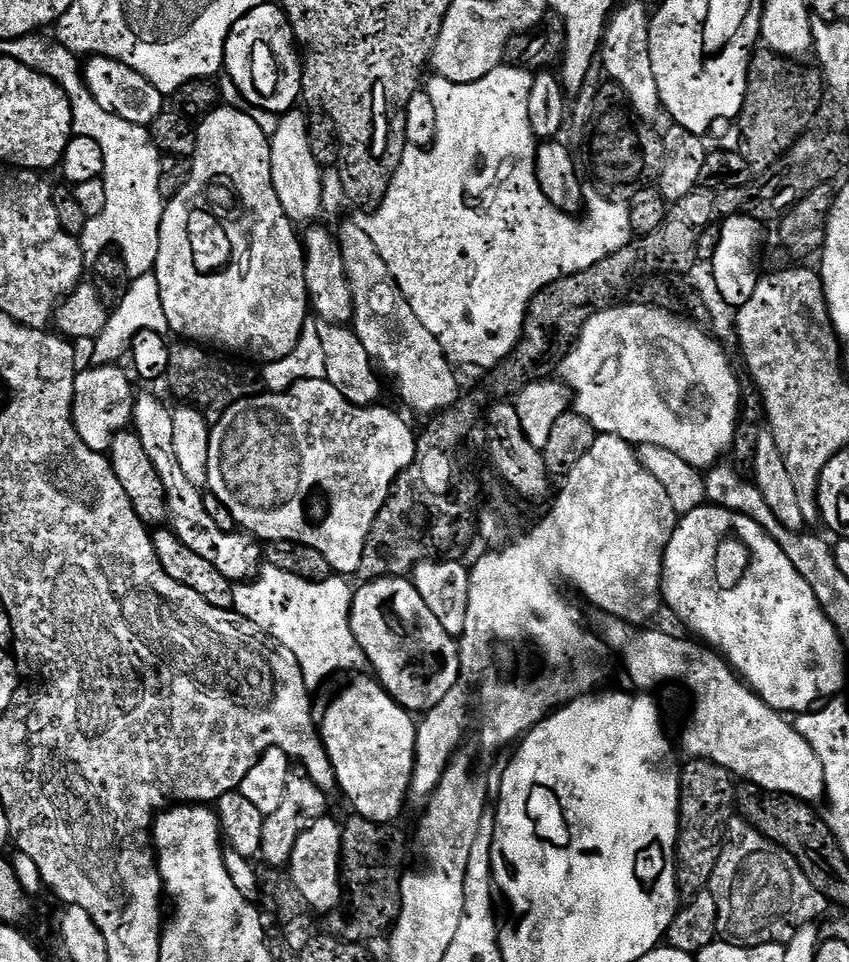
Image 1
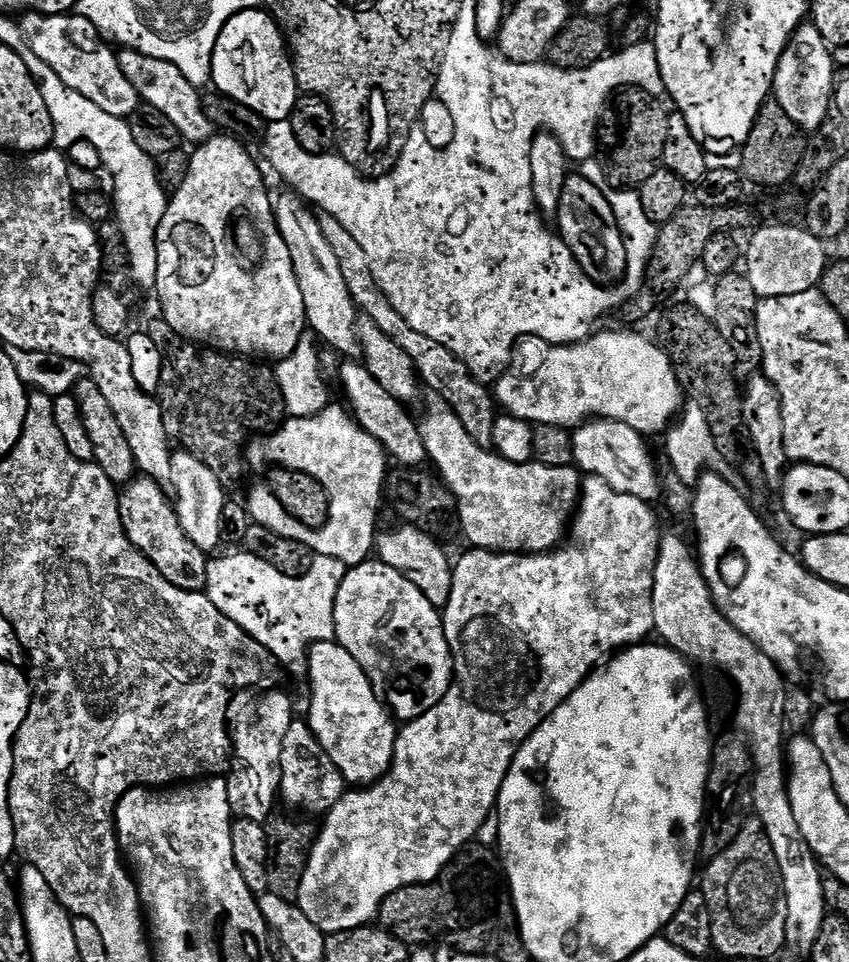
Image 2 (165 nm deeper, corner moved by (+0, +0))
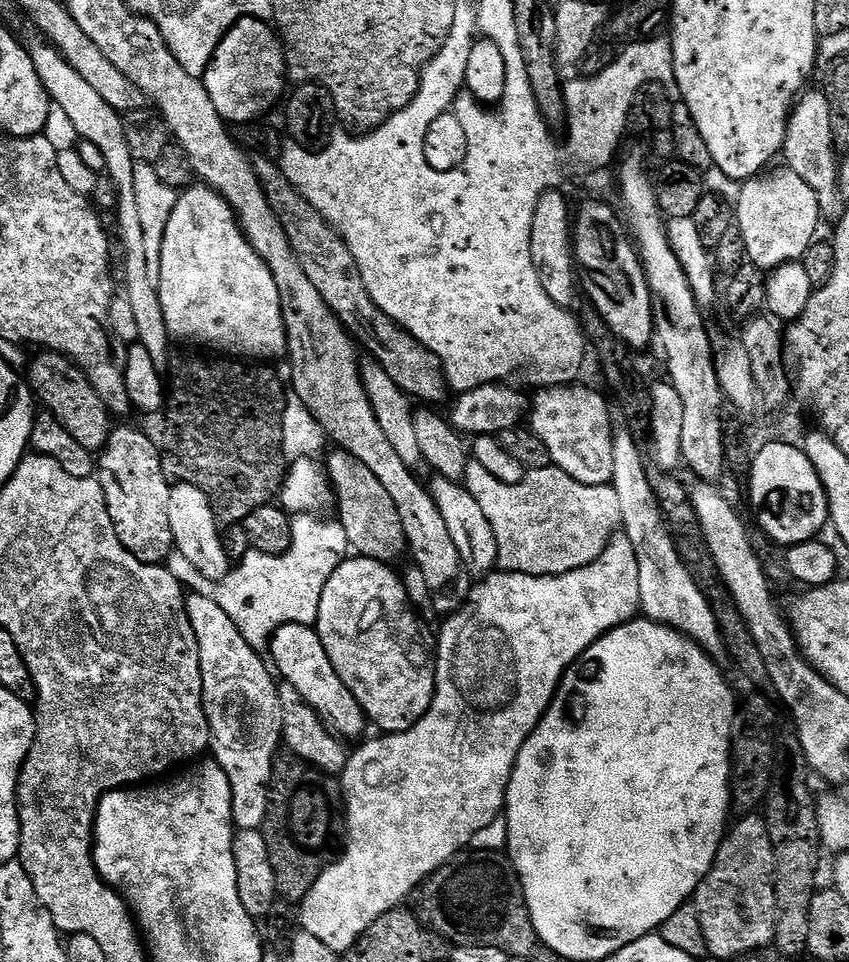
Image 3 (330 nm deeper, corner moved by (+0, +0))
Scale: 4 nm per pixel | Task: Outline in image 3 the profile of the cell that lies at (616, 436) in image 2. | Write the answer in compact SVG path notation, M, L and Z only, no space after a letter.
M548 386L545 392L536 396L536 401L530 404L530 427L542 442L546 442L546 448L550 450L553 465L561 468L570 478L586 484L611 485L614 474L614 438L612 437L613 409L608 408L604 396L595 392L592 388L580 388L581 386Z

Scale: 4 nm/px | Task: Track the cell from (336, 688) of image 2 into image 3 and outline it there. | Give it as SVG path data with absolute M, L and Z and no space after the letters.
M287 624L282 626L271 638L271 652L270 660L275 671L280 676L284 675L283 679L302 694L304 701L320 715L320 721L335 736L339 736L345 742L353 742L352 740L359 741L365 735L363 732L366 717L362 706L348 683L341 678L338 670L330 662L330 658L326 654L326 646L322 646L322 638L316 633L313 625Z

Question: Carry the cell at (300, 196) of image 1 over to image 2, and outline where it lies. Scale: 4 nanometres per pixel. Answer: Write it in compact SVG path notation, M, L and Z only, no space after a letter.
M284 190L280 197L275 197L274 211L276 225L286 242L286 250L290 250L290 262L294 262L294 278L298 278L298 290L302 290L307 327L323 343L325 340L334 351L341 352L344 358L355 357L352 355L357 355L358 352L358 309L346 286L346 278L342 278L342 266L338 257L334 255L330 242L326 242L326 236L322 234L317 213L301 196L291 190Z

